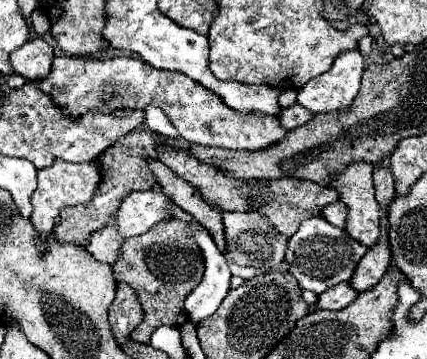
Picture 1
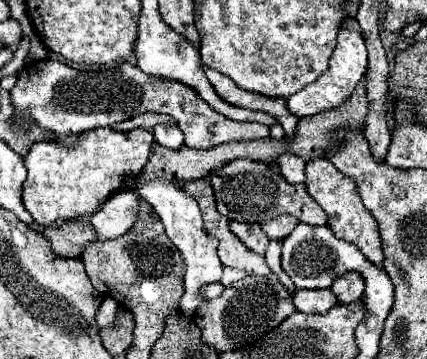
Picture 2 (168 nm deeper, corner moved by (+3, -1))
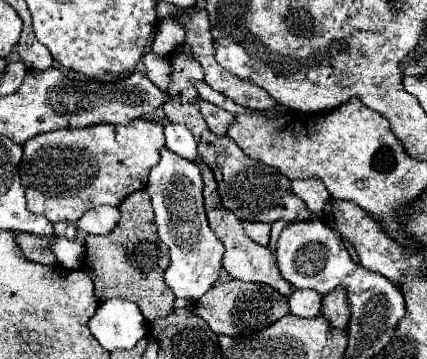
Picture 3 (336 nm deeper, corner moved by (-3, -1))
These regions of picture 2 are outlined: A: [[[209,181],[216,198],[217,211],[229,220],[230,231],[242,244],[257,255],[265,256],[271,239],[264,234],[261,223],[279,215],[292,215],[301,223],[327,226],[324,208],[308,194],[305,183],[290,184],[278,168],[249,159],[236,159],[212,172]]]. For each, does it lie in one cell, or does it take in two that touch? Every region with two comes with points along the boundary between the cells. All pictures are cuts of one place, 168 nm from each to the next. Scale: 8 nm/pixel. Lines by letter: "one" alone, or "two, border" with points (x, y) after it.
A: two, border (229, 221), (235, 220), (260, 224)

